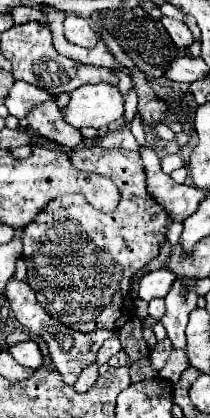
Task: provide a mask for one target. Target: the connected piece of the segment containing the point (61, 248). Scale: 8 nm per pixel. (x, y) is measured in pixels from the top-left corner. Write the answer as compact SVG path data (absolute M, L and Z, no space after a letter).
M78 147L70 153L72 163L76 169L98 173L110 177L118 191L120 191L120 203L112 213L100 213L88 201L84 195L64 195L58 197L58 201L50 201L44 211L32 221L32 225L56 225L56 249L50 249L44 253L40 247L40 237L32 241L32 245L24 245L24 261L28 265L28 285L38 297L38 303L48 311L54 319L60 323L90 333L96 329L120 329L126 321L132 319L132 299L130 299L130 283L132 277L140 267L150 263L158 257L158 245L164 241L166 227L172 223L168 213L148 195L146 191L146 175L142 167L142 159L136 151L126 149L104 149L104 147Z

